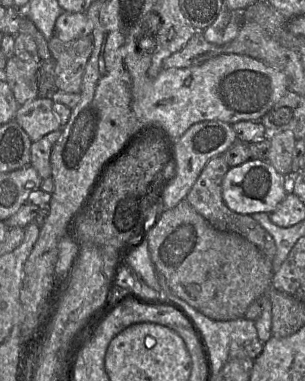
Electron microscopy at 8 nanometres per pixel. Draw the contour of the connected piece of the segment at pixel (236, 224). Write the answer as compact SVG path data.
M218 155L210 159L202 169L185 199L215 229L236 233L244 237L255 244L268 259L273 260L276 254L276 245L272 236L252 217L252 215L236 213L229 209L223 201L222 180L229 168L230 166L227 164L223 155Z

